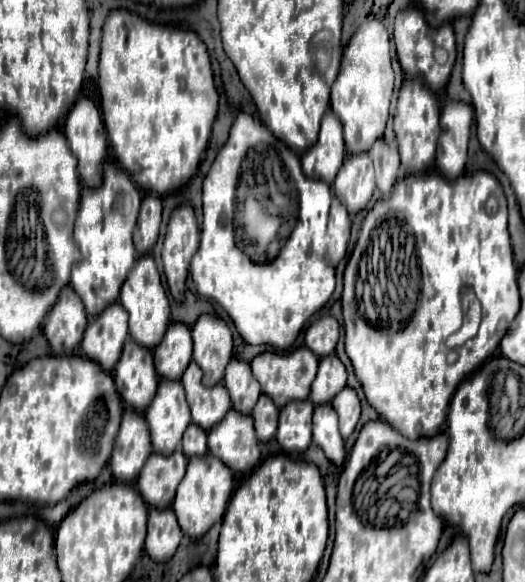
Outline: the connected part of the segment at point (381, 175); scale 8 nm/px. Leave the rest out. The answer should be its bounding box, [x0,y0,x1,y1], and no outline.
[370,137,400,197]

